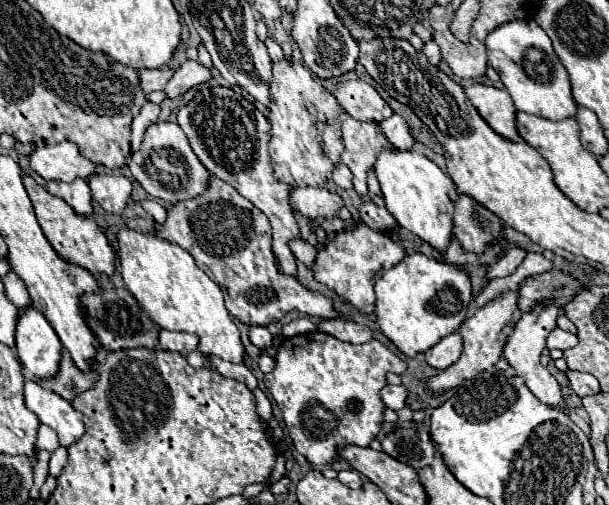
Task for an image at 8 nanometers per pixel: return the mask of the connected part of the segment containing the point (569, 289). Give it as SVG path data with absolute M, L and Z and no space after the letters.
M546 271L534 277L528 277L524 285L518 291L520 297L520 311L532 309L536 301L552 303L558 307L564 307L580 289L584 289L584 283L578 279L564 275L562 271Z

